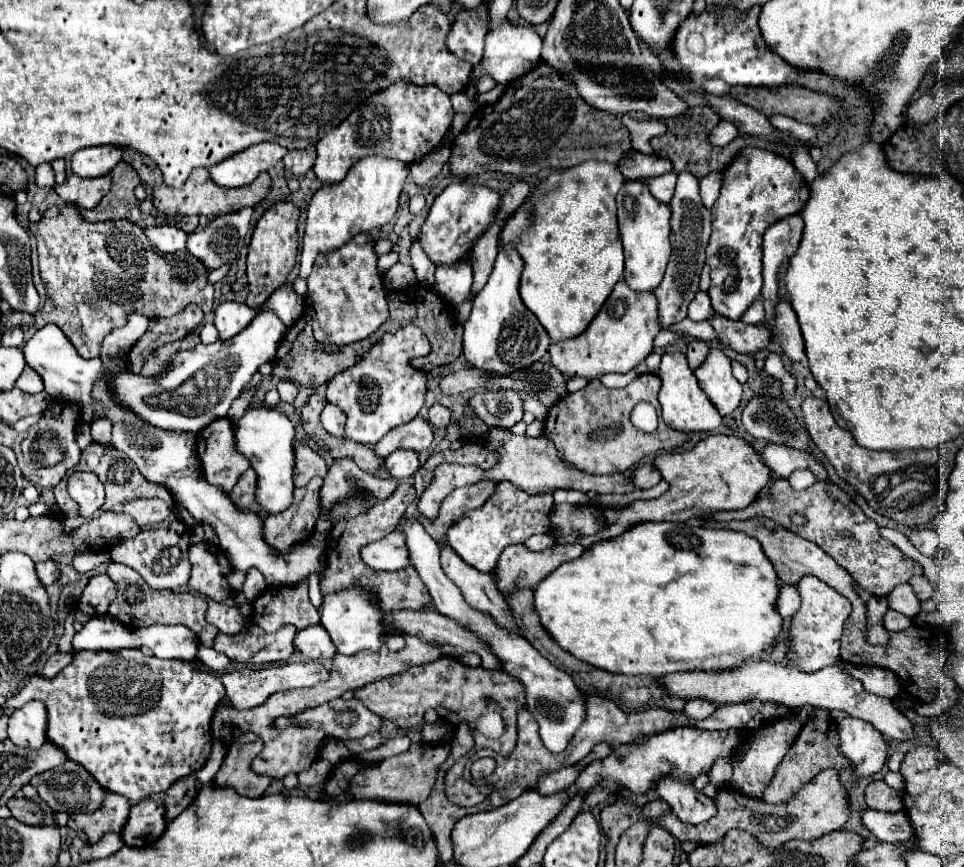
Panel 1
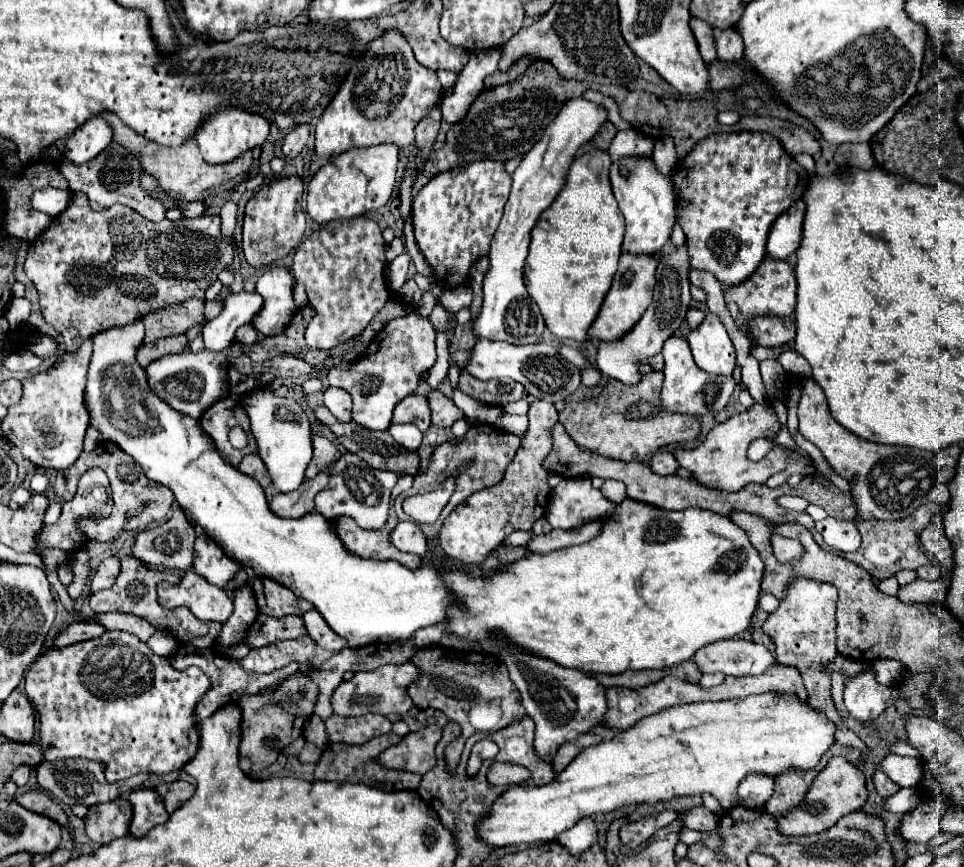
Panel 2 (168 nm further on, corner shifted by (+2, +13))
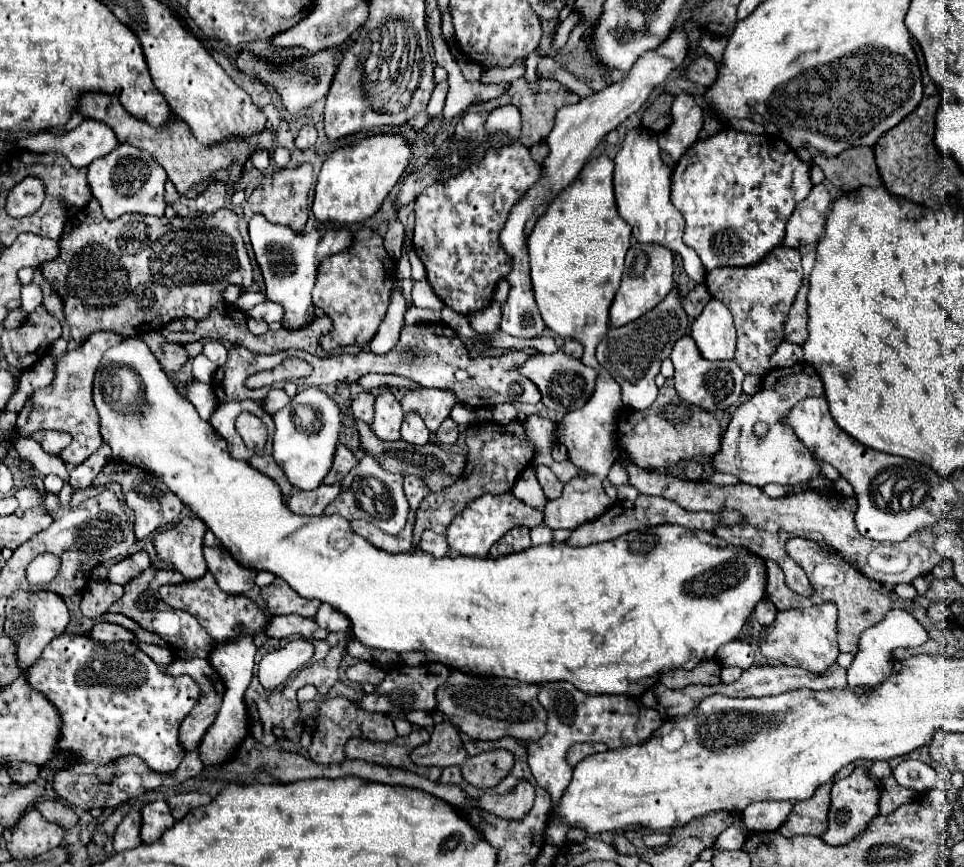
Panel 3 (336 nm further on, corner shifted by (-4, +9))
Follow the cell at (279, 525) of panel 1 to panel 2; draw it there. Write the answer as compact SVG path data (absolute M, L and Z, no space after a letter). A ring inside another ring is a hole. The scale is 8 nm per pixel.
M319 473L315 479L305 481L299 489L291 493L279 493L271 499L271 511L285 519L297 519L303 517L303 513L313 511L313 497L323 491L329 483L327 473Z

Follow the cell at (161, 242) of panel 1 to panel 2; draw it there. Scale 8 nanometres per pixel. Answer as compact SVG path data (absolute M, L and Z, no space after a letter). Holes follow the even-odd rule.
M111 143L107 149L103 149L89 163L75 165L75 163L61 159L59 169L65 175L65 179L69 181L69 189L85 193L95 211L103 211L103 209L109 209L111 205L119 203L119 205L127 205L127 207L135 209L137 213L141 213L149 221L163 221L165 219L165 207L141 187L143 169L141 169L139 159L129 149L125 149L117 143Z

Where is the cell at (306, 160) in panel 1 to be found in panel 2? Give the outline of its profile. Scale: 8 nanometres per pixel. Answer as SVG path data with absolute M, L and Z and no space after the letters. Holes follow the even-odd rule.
M299 125L293 131L289 131L285 135L285 143L283 143L283 153L285 157L297 157L297 153L307 145L309 139L309 127L307 125Z

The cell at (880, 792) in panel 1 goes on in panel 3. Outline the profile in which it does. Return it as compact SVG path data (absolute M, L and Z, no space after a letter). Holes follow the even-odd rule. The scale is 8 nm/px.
M893 777L881 779L881 799L879 799L879 809L881 813L891 813L903 803L909 803L915 799L915 791L901 787Z

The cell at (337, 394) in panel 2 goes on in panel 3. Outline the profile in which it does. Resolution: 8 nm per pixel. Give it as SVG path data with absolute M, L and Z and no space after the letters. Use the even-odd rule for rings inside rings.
M367 391L355 395L353 401L351 401L353 417L361 419L365 423L371 423L371 419L373 419L373 401L375 401L375 397L371 393L367 393Z

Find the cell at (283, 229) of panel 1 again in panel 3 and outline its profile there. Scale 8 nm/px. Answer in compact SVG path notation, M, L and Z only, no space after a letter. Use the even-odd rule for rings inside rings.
M309 163L297 167L297 169L279 169L271 177L265 177L263 183L251 193L247 203L243 205L243 217L249 223L255 213L263 215L267 221L291 227L295 233L303 233L307 223L307 203L309 203L309 191L313 185L313 167Z

